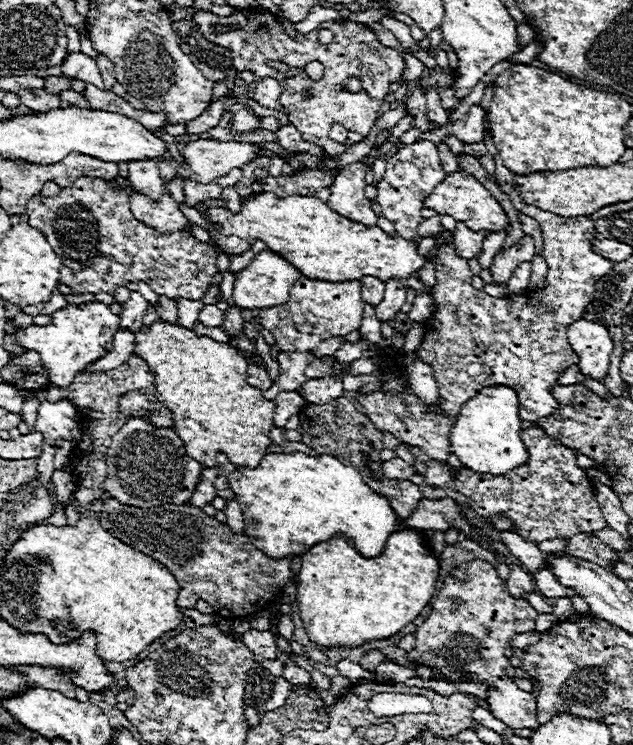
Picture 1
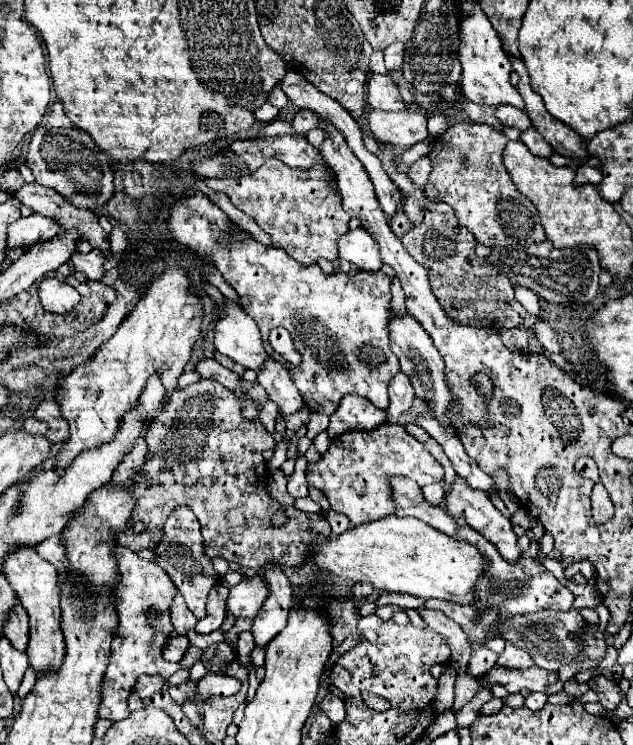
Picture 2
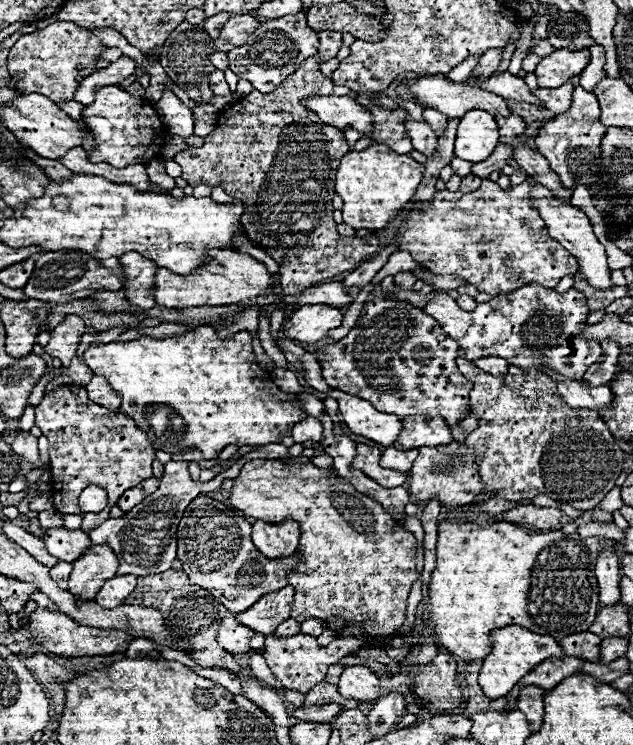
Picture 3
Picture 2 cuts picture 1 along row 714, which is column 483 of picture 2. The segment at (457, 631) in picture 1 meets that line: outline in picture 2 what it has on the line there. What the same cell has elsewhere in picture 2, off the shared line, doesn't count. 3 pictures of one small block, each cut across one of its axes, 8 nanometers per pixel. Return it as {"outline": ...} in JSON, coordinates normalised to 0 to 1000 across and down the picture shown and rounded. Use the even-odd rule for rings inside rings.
{"outline":[[[720,642],[714,660],[708,660],[705,666],[705,685],[717,693],[717,695],[733,695],[739,701],[739,706],[746,706],[752,714],[758,714],[768,725],[774,725],[790,746],[796,746],[799,754],[815,754],[821,749],[821,733],[818,733],[818,719],[809,711],[809,703],[803,695],[793,693],[790,685],[784,685],[784,679],[771,671],[771,666],[765,666],[765,660],[752,660],[746,655],[739,655],[739,650],[733,650],[727,642]]]}

